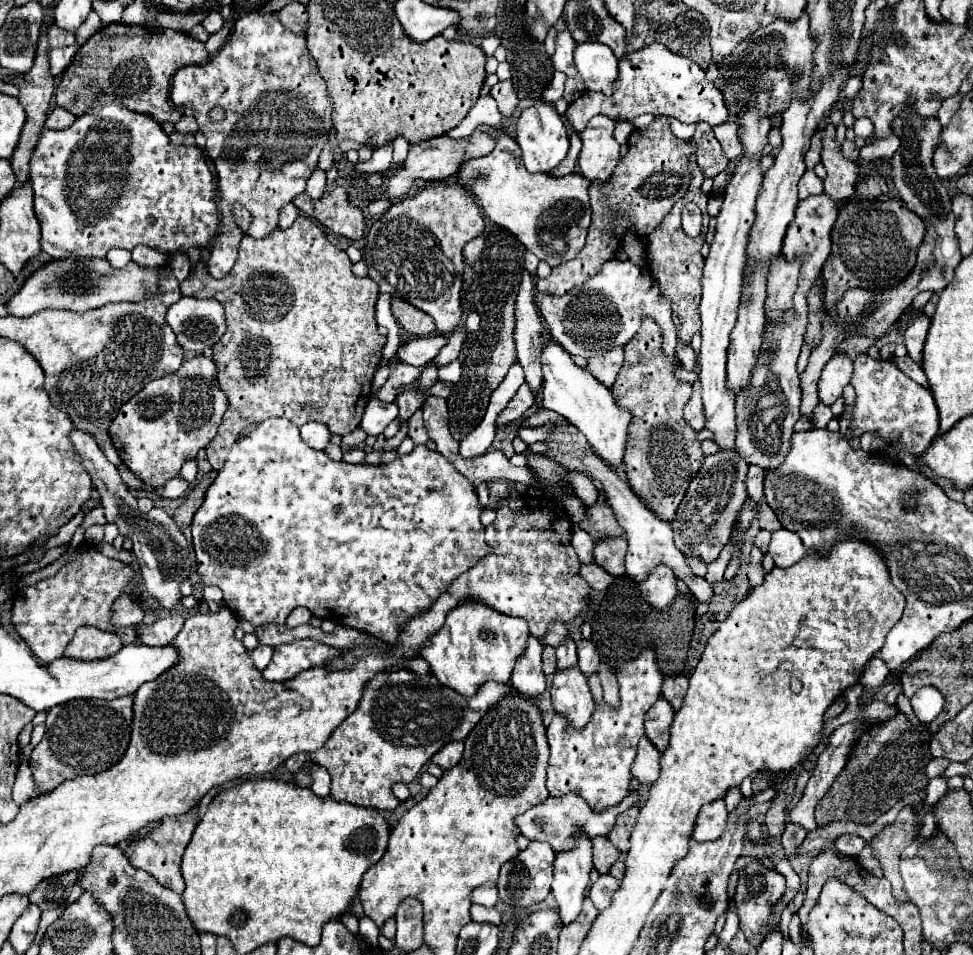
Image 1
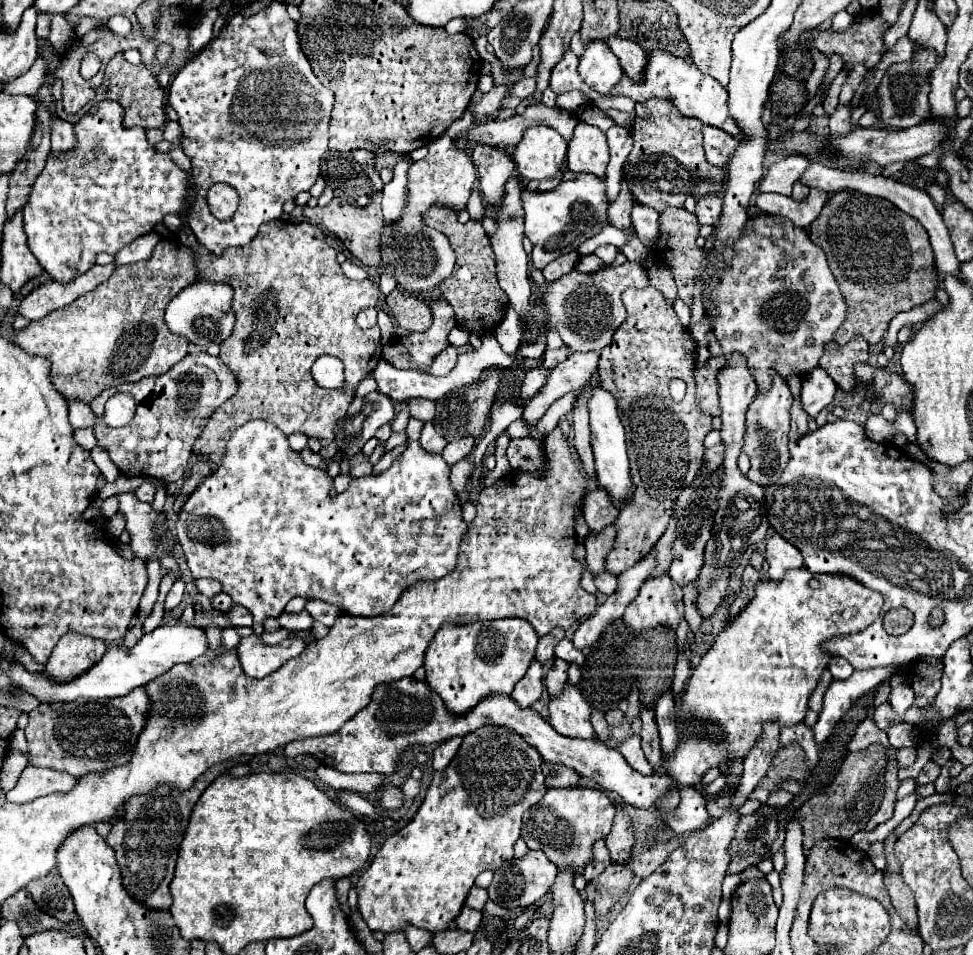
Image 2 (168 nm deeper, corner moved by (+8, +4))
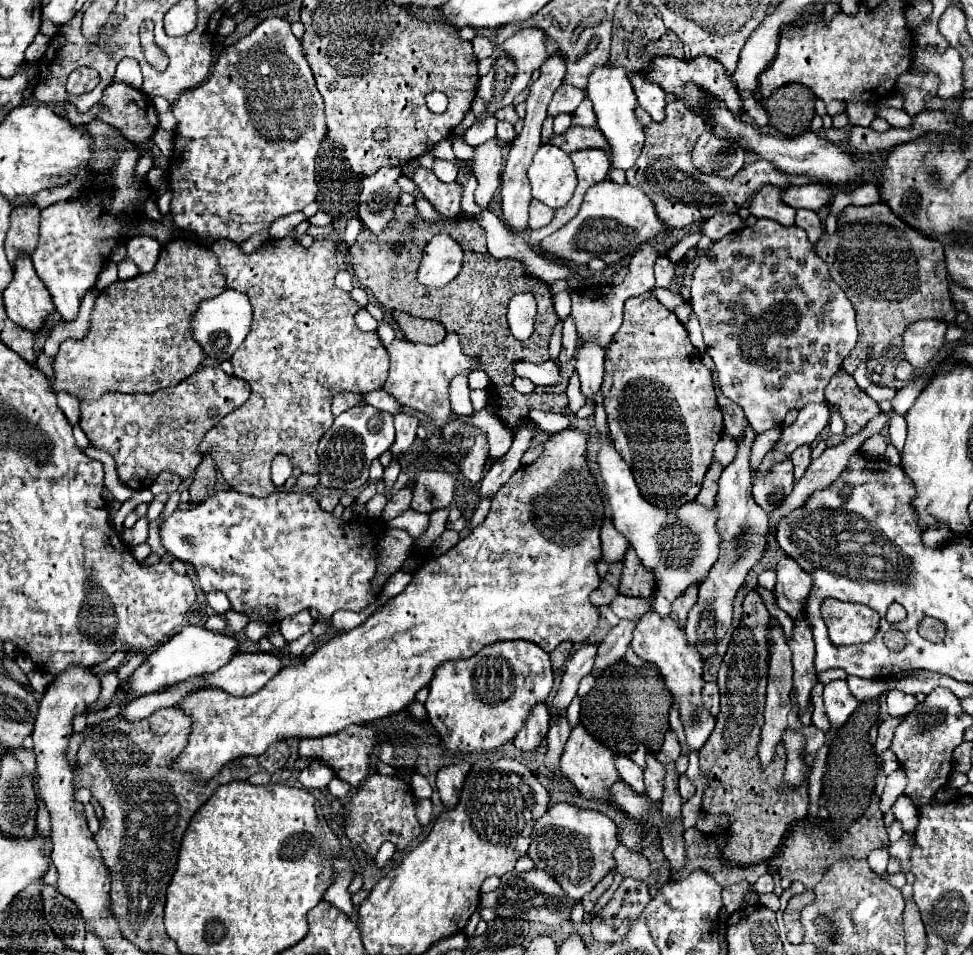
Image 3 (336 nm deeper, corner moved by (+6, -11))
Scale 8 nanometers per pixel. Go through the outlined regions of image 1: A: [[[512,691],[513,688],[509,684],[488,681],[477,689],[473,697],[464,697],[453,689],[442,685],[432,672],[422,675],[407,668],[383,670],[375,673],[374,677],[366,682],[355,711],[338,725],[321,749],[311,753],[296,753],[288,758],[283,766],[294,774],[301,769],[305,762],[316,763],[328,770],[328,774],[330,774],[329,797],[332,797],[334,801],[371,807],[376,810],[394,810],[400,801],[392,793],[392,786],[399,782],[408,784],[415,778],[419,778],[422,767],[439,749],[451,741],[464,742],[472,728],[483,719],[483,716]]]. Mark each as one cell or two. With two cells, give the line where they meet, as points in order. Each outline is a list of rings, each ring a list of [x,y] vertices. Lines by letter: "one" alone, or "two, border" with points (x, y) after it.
A: one

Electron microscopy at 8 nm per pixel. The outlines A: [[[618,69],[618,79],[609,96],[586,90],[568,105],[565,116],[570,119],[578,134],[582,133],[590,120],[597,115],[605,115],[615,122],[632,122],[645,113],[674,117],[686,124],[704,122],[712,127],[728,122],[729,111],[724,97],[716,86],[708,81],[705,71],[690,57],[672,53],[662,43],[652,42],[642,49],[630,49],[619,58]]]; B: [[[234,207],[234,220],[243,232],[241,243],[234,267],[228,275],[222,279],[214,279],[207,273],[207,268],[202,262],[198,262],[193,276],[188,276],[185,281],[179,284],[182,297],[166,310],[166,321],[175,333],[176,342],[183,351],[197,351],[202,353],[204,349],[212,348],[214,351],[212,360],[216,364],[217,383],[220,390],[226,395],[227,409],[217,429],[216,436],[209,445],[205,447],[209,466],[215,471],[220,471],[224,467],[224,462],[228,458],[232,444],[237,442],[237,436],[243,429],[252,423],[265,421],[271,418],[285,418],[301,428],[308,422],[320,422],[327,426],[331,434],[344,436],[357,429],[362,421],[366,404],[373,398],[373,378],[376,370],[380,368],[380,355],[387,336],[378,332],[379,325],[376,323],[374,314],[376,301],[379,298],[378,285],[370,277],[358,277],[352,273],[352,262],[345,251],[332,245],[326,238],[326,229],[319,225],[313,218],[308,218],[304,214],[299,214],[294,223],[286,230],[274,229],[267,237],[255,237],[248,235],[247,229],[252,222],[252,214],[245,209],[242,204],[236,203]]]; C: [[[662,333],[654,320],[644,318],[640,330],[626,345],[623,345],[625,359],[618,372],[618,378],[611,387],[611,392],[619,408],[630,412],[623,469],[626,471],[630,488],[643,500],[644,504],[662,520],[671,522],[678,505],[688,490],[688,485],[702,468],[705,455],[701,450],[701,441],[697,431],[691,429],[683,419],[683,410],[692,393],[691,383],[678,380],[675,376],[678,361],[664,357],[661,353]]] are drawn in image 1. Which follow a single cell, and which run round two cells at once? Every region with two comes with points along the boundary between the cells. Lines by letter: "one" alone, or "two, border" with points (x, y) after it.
A: one
B: two, border (182, 295), (188, 294), (196, 298), (215, 298), (223, 308), (225, 330), (211, 347)
C: one

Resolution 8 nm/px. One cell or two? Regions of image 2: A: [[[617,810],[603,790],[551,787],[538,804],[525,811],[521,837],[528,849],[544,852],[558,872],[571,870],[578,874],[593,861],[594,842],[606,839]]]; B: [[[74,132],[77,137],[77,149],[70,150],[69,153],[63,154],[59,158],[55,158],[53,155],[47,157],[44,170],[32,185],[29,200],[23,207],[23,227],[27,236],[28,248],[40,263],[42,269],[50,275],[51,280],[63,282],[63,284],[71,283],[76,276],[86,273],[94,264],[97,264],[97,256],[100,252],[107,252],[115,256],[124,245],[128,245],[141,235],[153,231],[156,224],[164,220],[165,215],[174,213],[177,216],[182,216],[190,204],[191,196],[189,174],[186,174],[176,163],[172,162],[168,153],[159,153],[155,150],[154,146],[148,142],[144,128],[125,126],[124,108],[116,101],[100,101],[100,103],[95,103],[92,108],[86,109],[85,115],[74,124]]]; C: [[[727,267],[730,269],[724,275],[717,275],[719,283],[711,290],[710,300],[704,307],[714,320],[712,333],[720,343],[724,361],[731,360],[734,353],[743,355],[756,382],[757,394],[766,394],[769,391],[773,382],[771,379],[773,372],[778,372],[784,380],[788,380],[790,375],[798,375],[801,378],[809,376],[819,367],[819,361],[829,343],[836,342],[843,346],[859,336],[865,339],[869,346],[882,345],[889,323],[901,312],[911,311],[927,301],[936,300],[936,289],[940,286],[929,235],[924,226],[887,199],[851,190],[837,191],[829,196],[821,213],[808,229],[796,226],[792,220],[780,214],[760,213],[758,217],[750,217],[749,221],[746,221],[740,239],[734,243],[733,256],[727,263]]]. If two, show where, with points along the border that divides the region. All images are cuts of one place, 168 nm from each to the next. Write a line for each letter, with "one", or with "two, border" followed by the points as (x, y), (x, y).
A: one
B: one
C: two, border (808, 229), (809, 238), (822, 249), (848, 308), (842, 324), (834, 333), (834, 341)

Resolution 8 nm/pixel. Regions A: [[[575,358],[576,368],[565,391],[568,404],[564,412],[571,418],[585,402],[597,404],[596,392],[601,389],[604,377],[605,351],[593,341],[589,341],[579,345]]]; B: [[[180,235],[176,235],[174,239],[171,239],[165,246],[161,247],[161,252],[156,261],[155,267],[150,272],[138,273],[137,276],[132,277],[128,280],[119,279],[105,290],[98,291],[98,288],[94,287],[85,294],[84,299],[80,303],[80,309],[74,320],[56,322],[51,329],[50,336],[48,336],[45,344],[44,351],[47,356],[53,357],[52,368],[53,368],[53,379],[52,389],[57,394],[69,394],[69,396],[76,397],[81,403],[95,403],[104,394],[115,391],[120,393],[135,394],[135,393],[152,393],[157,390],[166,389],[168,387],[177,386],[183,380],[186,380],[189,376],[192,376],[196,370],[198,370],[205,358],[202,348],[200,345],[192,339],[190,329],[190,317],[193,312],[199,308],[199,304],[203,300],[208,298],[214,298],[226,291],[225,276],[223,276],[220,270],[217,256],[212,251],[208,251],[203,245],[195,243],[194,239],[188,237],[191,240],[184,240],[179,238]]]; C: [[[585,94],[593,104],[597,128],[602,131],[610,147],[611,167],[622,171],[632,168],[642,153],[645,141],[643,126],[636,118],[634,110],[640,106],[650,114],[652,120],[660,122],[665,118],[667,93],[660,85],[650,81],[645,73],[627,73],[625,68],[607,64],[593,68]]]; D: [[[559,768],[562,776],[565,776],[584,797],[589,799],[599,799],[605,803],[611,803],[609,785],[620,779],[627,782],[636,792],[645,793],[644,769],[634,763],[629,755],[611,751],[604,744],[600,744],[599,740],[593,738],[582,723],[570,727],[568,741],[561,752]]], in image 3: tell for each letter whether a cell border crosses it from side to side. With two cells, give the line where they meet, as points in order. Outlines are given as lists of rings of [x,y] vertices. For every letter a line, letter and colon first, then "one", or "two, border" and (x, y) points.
A: two, border (575, 370), (580, 386), (585, 401)
B: two, border (100, 292), (90, 310), (85, 334), (81, 338), (65, 339), (57, 347), (53, 357)
C: two, border (629, 73), (628, 79), (639, 105)
D: two, border (613, 751), (613, 766), (620, 778)

